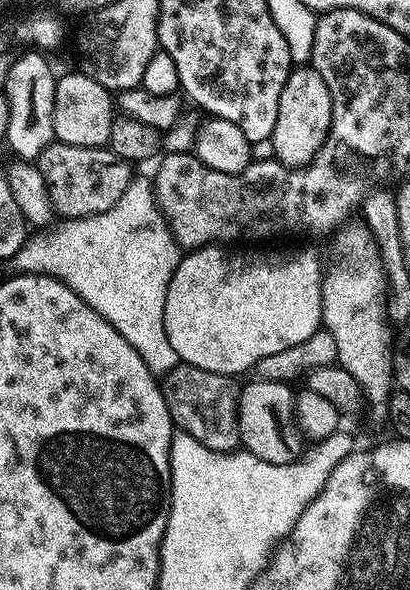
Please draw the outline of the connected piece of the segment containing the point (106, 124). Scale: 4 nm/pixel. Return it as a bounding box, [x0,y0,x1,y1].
[53,70,117,148]

